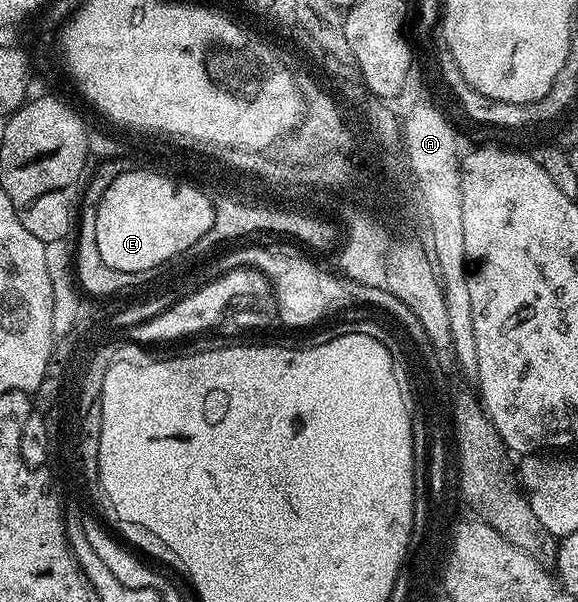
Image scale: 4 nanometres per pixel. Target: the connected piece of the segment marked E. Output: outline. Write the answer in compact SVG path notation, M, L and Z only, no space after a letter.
M134 167L131 176L121 177L105 192L105 205L99 207L97 216L99 252L108 267L144 275L156 265L164 266L165 255L201 239L214 219L213 201L204 190L177 186L173 178L160 180L156 172Z

